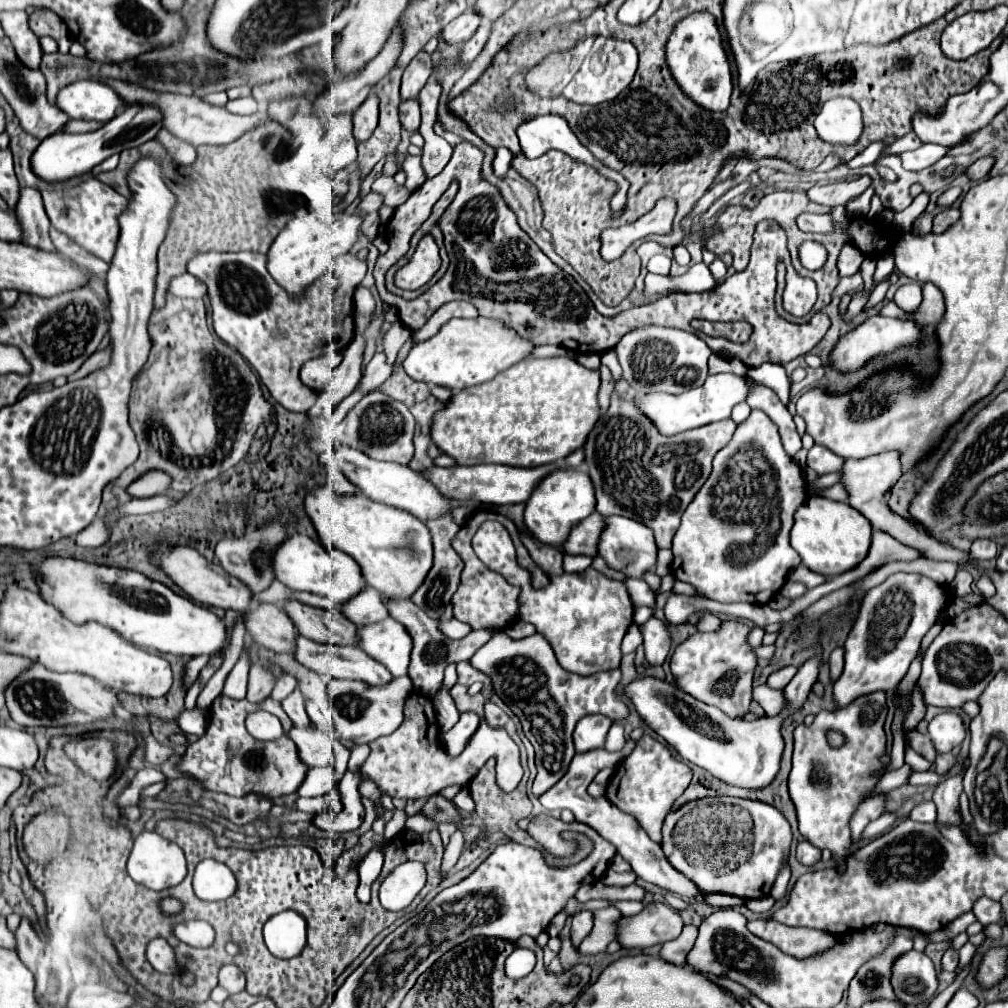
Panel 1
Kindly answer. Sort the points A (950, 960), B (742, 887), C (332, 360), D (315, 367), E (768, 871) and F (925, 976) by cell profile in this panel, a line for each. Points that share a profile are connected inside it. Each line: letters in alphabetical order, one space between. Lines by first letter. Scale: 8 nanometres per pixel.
A
B E
C D
F

